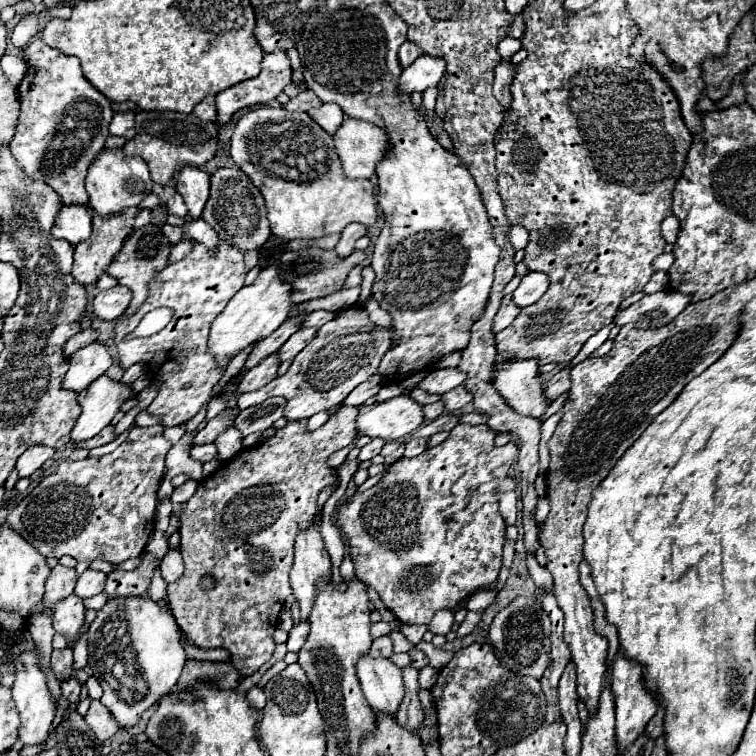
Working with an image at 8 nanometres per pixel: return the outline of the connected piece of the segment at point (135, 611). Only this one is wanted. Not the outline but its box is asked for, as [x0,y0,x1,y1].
[89,595,185,729]

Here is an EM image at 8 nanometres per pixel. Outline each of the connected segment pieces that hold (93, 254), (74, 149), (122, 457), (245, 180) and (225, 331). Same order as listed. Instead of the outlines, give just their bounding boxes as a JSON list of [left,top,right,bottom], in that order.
[[71,207,141,285],[11,41,115,205],[5,425,171,565],[203,167,271,253],[209,265,293,367]]

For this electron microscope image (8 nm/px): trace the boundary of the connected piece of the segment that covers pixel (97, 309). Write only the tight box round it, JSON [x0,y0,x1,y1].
[93,285,131,321]

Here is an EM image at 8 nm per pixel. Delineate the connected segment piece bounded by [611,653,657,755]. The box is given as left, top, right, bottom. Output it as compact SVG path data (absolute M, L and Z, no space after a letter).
M619 653L613 659L611 683L613 683L613 695L615 695L615 749L617 749L617 755L623 755L641 735L647 721L655 715L657 703L653 703L653 695L649 695L649 691L641 687L641 669L637 667L637 663L629 663L629 659L621 659Z

